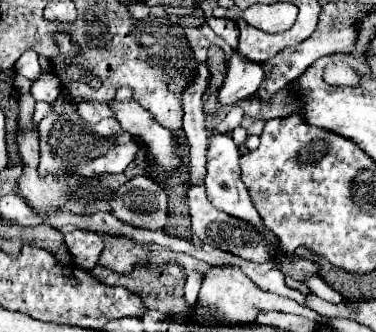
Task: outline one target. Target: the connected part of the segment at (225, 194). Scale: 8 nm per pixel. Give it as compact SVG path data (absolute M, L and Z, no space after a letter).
M210 129L208 165L206 165L206 167L208 167L208 175L206 175L206 195L208 195L208 199L212 201L212 205L214 205L216 209L220 209L220 211L224 211L224 213L228 213L228 215L232 215L232 217L236 217L236 219L242 219L242 221L250 223L250 225L264 237L264 241L268 243L268 249L272 249L274 245L280 245L280 241L278 241L278 237L276 237L274 233L270 233L270 231L266 229L266 225L262 223L262 217L260 217L258 211L254 209L254 203L252 203L252 199L250 199L250 195L248 195L248 191L246 191L246 185L244 185L242 179L240 179L238 159L240 159L240 155L238 155L238 149L236 149L232 137L230 137L230 135L222 135L222 133Z

